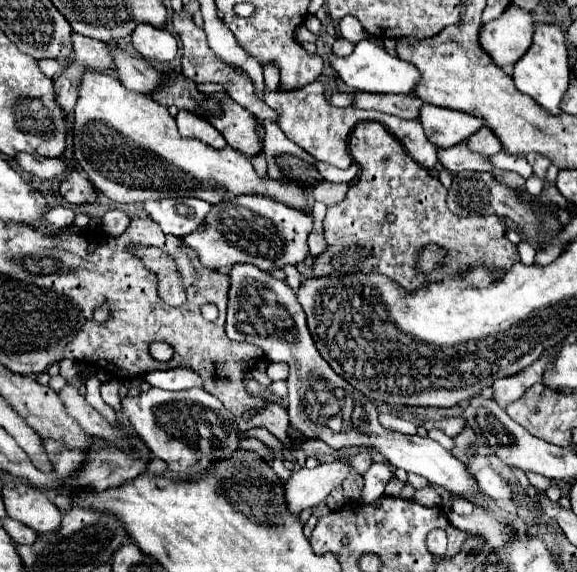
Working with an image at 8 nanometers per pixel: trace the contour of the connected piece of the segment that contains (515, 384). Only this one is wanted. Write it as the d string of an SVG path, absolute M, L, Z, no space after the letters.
M552 349L546 357L542 357L540 363L534 363L528 369L524 369L520 375L512 375L512 377L496 381L492 385L492 389L494 389L492 399L498 405L502 405L502 409L506 409L506 405L516 401L528 387L532 387L534 383L542 383L540 373L544 373L544 361L548 361L548 357L552 357L552 353L556 353L556 349Z

